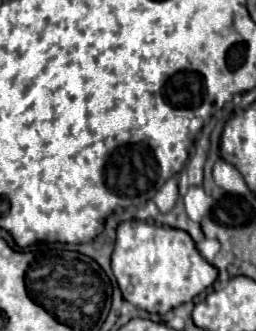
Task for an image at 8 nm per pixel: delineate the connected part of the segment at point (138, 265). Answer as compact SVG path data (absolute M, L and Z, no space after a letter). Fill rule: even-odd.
M126 220L118 226L112 270L124 300L152 314L164 314L184 302L190 302L218 278L216 266L200 256L188 232L142 220Z

